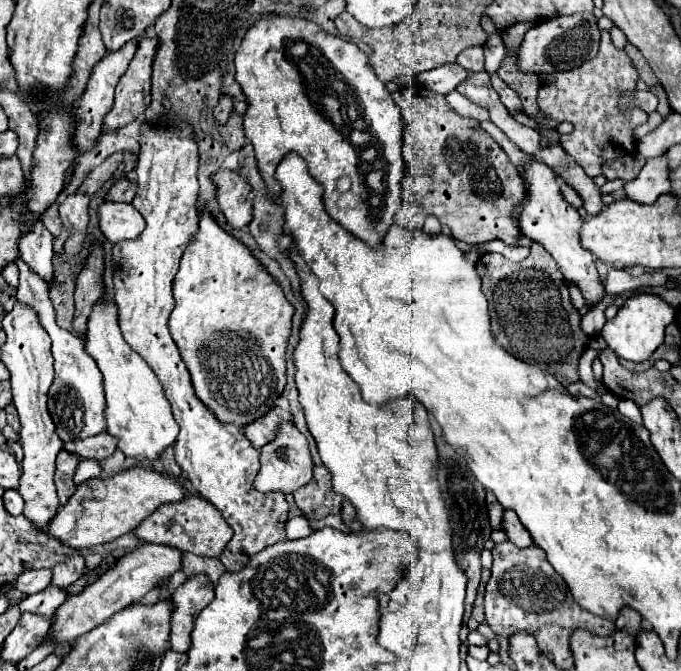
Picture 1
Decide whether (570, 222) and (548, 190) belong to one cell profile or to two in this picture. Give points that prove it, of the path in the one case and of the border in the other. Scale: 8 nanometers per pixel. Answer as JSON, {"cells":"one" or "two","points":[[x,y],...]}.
{"cells":"one","points":[[569,223]]}

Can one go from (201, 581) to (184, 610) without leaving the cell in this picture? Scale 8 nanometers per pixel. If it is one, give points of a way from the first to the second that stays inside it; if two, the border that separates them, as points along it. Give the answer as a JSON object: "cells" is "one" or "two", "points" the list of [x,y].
{"cells":"one","points":[[184,597]]}

